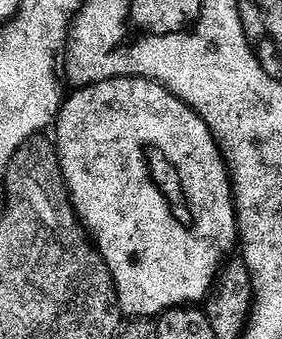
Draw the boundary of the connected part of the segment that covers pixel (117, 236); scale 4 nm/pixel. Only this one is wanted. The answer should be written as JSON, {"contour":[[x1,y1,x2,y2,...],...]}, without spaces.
{"contour":[[111,79,74,90,72,93,74,95,70,99,68,96,62,102,61,113,57,116,55,124,55,132,57,131,55,142,57,156,61,162,61,177,65,181,78,220,91,236,97,248,97,254,101,256,109,272,113,274,116,306,124,314,126,311,127,314,133,315,129,317,160,317,170,309,200,304,209,295,207,294,209,286,212,285,213,277,225,254,232,247,234,250,235,236,238,234,231,180,221,149,217,145,217,140,209,132,208,125,183,100,166,91,160,83,154,83,149,79]]}

